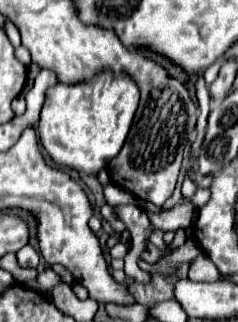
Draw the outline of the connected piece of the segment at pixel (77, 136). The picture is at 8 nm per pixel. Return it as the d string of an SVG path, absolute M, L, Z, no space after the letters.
M101 71L87 83L57 83L47 91L47 99L41 109L41 119L37 125L39 141L57 165L65 165L79 173L97 175L109 165L109 159L113 159L121 151L137 103L139 89L125 73Z

